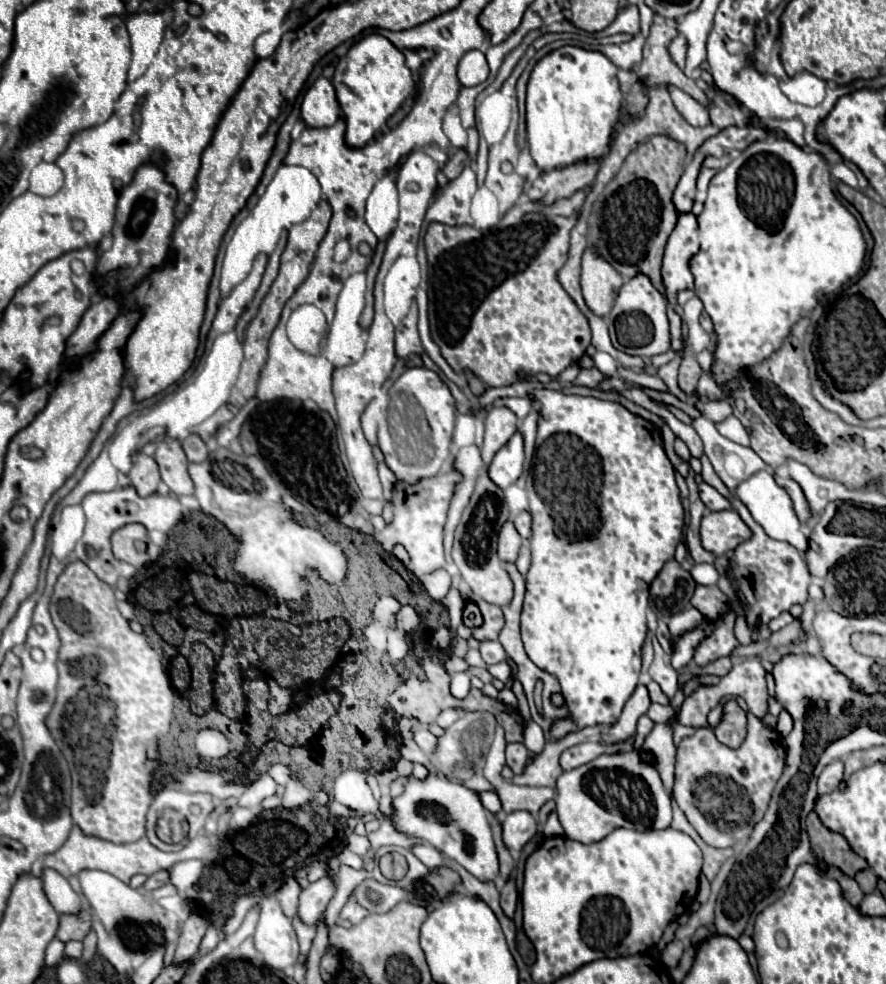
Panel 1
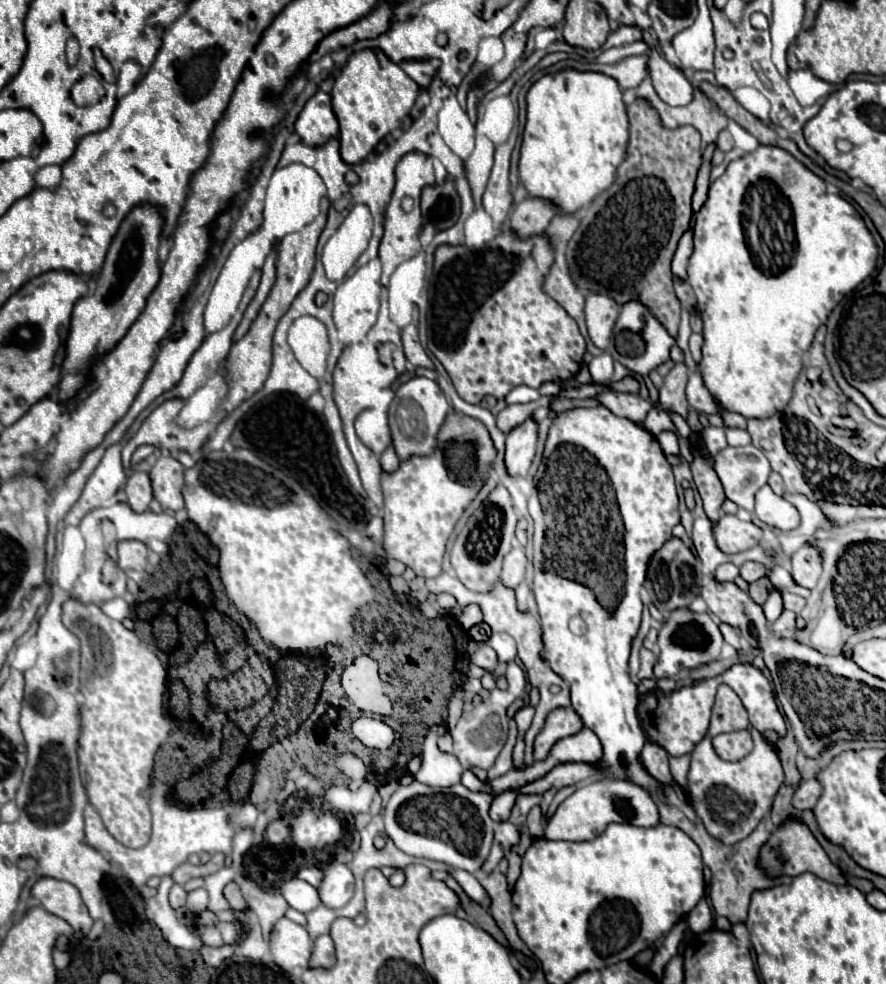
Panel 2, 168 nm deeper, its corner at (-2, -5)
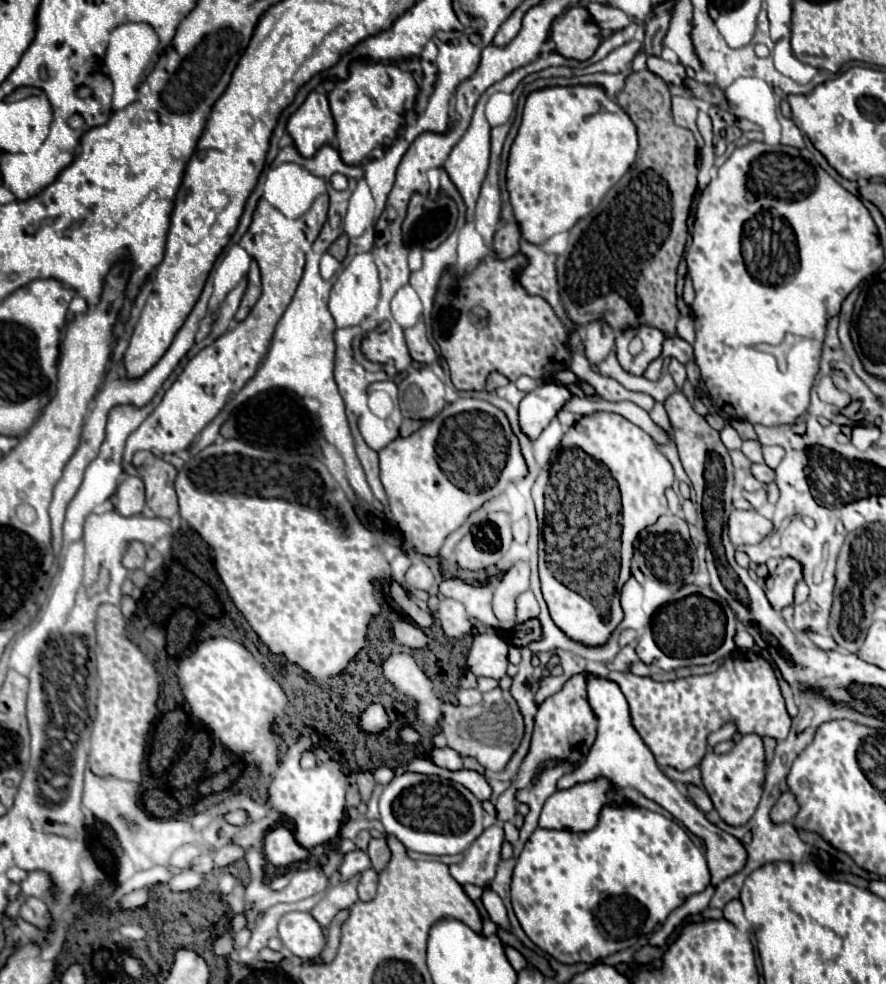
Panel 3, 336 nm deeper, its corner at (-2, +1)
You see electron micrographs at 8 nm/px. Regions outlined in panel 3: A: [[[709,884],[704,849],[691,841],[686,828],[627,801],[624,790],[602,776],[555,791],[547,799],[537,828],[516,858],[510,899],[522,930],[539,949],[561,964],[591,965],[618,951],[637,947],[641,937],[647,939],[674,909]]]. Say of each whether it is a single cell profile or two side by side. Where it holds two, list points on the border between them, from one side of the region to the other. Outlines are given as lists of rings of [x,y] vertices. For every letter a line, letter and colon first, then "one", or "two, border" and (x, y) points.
A: two, border (627, 802), (620, 807), (607, 805), (601, 811), (596, 825), (589, 830), (537, 827)

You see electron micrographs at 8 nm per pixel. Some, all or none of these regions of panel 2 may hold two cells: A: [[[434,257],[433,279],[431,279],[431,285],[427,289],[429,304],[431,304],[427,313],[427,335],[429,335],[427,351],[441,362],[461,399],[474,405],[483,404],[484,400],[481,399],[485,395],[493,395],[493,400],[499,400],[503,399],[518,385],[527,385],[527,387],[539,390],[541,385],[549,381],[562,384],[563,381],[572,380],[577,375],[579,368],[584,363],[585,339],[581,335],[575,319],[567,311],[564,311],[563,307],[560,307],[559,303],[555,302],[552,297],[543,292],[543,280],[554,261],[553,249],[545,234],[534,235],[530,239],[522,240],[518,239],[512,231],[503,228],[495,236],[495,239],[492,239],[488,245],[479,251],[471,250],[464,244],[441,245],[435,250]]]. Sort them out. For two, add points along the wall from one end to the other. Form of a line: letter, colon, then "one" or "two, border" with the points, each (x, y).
A: one

